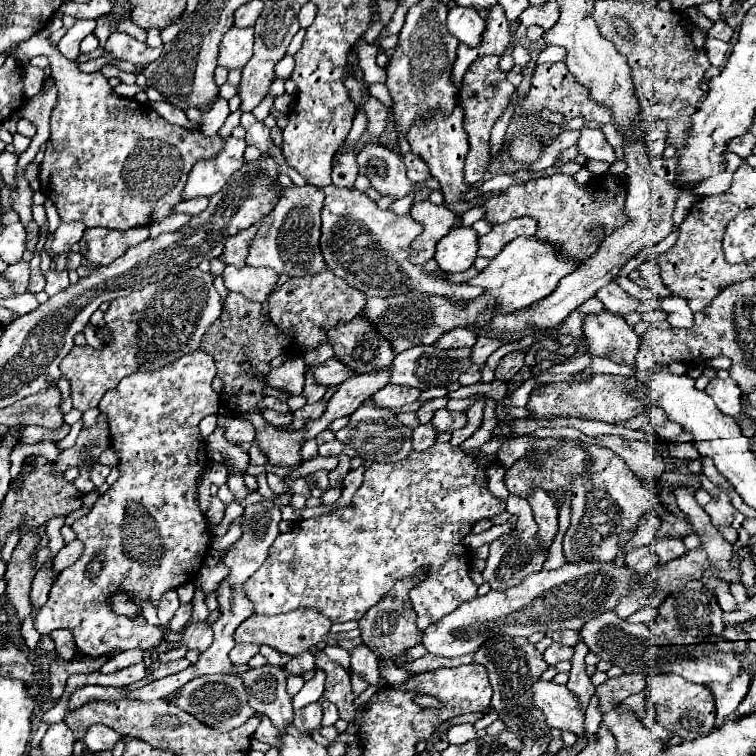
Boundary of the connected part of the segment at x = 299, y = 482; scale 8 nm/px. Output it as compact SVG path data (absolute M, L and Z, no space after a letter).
M297 478L297 480L285 480L285 484L289 486L289 494L301 494L305 498L309 498L311 494L311 488L307 486L307 482L303 478Z

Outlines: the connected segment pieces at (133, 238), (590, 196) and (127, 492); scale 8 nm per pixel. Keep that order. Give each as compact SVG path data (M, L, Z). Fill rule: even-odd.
M149 226L129 228L125 232L107 230L107 228L87 228L81 238L81 254L93 266L107 266L123 252L149 238Z
M555 172L553 176L547 178L537 178L521 186L511 186L503 196L489 198L487 202L483 202L483 206L485 206L485 218L491 224L501 224L505 220L521 216L537 218L539 224L537 238L549 240L549 244L555 244L555 248L559 244L565 256L571 256L571 260L577 262L585 262L593 252L597 252L599 244L605 240L607 234L611 234L615 228L627 222L625 194L627 194L627 182L615 176L595 176L587 184L579 186L575 184L573 176ZM595 224L603 224L605 230L603 236L589 234L589 230Z
M195 350L195 352L181 357L181 360L163 366L161 370L155 370L155 372L133 372L131 376L123 378L115 390L111 390L111 392L107 392L107 394L103 396L103 400L99 402L99 410L105 412L107 418L109 418L113 450L115 450L117 456L119 456L119 464L117 464L117 468L119 468L119 478L115 480L115 484L113 484L103 496L97 498L95 506L91 508L89 514L85 514L83 518L79 518L77 522L73 522L71 528L75 530L77 540L81 540L81 542L85 544L85 552L83 552L83 556L81 556L73 566L65 568L65 570L59 574L59 578L55 580L55 584L53 584L53 588L51 588L51 592L49 592L49 600L45 602L45 606L43 606L43 608L39 610L39 614L35 616L35 630L37 630L39 634L45 636L45 634L49 634L49 632L53 632L53 630L57 630L57 628L67 628L67 630L71 630L71 634L73 634L73 638L75 638L77 650L79 650L81 654L89 656L89 658L113 656L115 652L125 652L125 650L133 650L133 648L137 648L137 650L147 650L147 648L155 646L155 644L161 640L161 630L155 628L155 626L149 626L141 614L139 614L135 620L129 620L129 618L125 618L125 616L115 614L115 612L107 606L105 600L107 600L107 596L111 596L113 592L125 590L125 592L131 592L131 596L135 598L135 604L139 606L139 610L143 608L143 598L145 598L145 596L149 596L151 602L157 606L161 594L165 594L167 590L173 590L173 588L177 588L177 586L181 586L181 584L185 584L185 582L191 582L191 580L195 578L195 574L199 574L199 570L201 570L201 566L203 566L203 558L207 556L207 550L209 550L209 544L211 544L211 534L205 534L205 532L209 530L209 526L207 526L205 516L201 514L199 502L197 502L197 478L199 478L199 476L203 474L203 470L207 468L207 450L205 450L205 442L203 442L201 436L199 436L199 422L201 422L201 418L205 418L207 414L213 414L213 412L219 410L219 396L217 396L217 394L213 392L213 388L211 388L213 378L215 378L215 362L213 357L207 354L207 352L203 352L203 350ZM93 556L103 556L103 570L99 572L99 576L87 576L87 564L93 560Z

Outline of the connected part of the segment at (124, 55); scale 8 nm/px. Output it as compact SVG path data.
M113 32L103 48L103 54L87 64L79 64L79 68L83 72L95 72L101 70L103 66L111 64L111 56L115 60L129 60L133 64L139 66L147 66L153 60L159 58L159 48L149 48L143 42L137 42L133 36L129 34L121 34L121 32Z

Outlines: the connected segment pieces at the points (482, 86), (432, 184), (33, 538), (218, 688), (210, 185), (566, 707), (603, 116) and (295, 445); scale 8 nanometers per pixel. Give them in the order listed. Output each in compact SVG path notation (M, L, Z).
M483 56L469 66L463 78L463 88L459 92L461 106L465 110L465 132L469 134L469 154L465 158L465 184L467 186L477 184L485 176L485 170L489 164L489 132L495 120L507 108L513 92L515 92L515 86L507 80L505 72L499 70L499 56Z
M365 144L365 148L357 154L357 162L359 174L365 174L371 180L371 186L381 196L399 200L421 188L441 192L439 182L435 178L427 180L427 184L411 184L411 180L407 180L401 156L381 144Z
M31 528L31 532L25 532L19 546L13 552L11 562L7 564L5 580L7 580L7 598L17 610L19 620L25 620L31 614L31 602L29 602L29 590L35 576L35 564L31 560L37 544L39 544L37 528Z
M213 674L213 676L197 676L191 682L187 682L181 692L175 696L173 704L187 714L195 716L201 724L207 724L215 728L215 732L231 732L245 724L251 716L255 716L255 710L247 704L247 692L243 688L243 680L239 676L225 676L225 674Z
M225 138L223 140L223 152L215 156L215 160L203 160L195 164L189 172L189 180L183 190L183 200L191 200L197 196L213 196L221 190L221 186L231 178L235 170L243 166L243 152L247 144L239 138Z
M539 680L533 686L533 700L535 706L545 712L549 726L559 730L569 730L575 736L585 738L587 742L597 740L595 734L585 732L583 726L585 710L579 708L579 700L575 700L575 696L571 696L571 692L565 686Z
M557 62L557 64L539 64L535 68L533 80L531 80L531 90L527 92L525 100L523 100L523 108L527 116L537 116L543 108L549 108L551 112L561 112L565 118L585 118L585 120L595 120L599 124L607 124L611 122L611 112L607 112L605 106L593 102L591 98L587 98L587 90L577 84L575 76L571 72L567 72L565 62Z
M251 412L245 416L251 420L251 424L257 430L255 440L263 448L263 452L269 456L271 466L297 466L301 458L301 446L303 446L303 430L299 432L285 432L275 430L269 426L259 412Z

